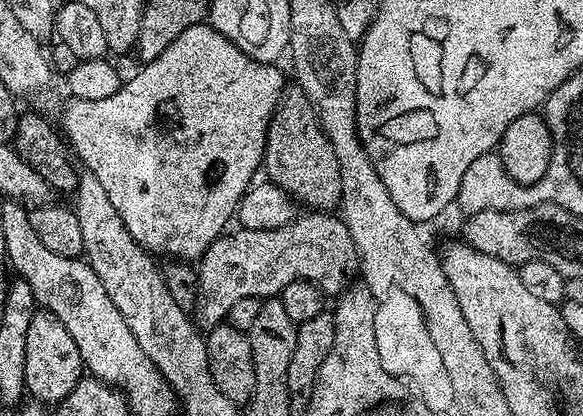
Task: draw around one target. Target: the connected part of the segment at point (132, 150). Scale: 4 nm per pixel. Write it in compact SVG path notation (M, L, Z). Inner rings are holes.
M209 24L185 28L185 32L181 32L181 36L177 36L177 40L173 40L173 44L169 44L169 48L165 48L165 52L161 52L161 56L157 56L157 60L140 65L138 68L140 70L132 78L128 77L121 89L113 92L113 96L105 96L105 100L71 98L68 106L63 110L61 130L74 157L80 163L83 161L82 165L85 169L93 172L93 176L97 176L97 180L101 180L101 188L105 188L113 208L117 208L117 216L121 216L121 220L136 246L155 256L169 254L167 256L172 259L198 260L228 229L227 221L230 218L232 221L236 217L239 201L243 199L246 190L251 189L256 181L255 173L260 173L267 143L267 129L271 123L271 117L279 107L279 99L285 93L283 74L278 70L280 68L278 65L270 62L254 62L244 50L237 48L237 44L233 44L225 36L221 36L221 32L217 32Z

